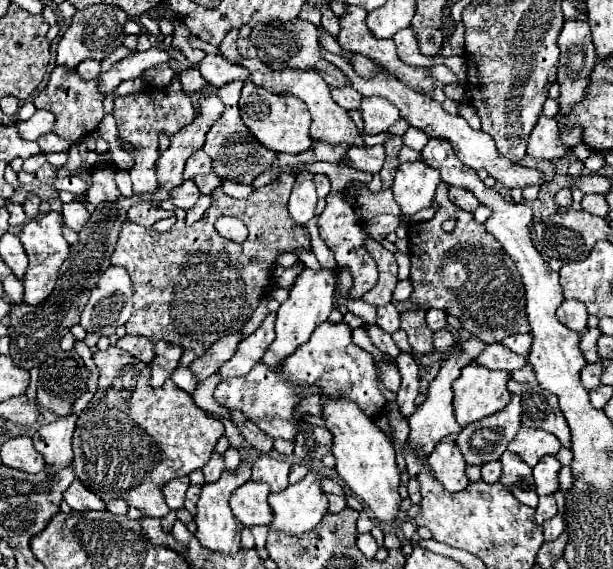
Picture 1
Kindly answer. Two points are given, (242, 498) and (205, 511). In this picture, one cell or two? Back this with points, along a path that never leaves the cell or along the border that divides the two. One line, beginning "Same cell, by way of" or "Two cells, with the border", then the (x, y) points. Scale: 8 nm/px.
Two cells, with the border (245, 527), (234, 516), (229, 501), (234, 490), (237, 490), (242, 484), (251, 479)

